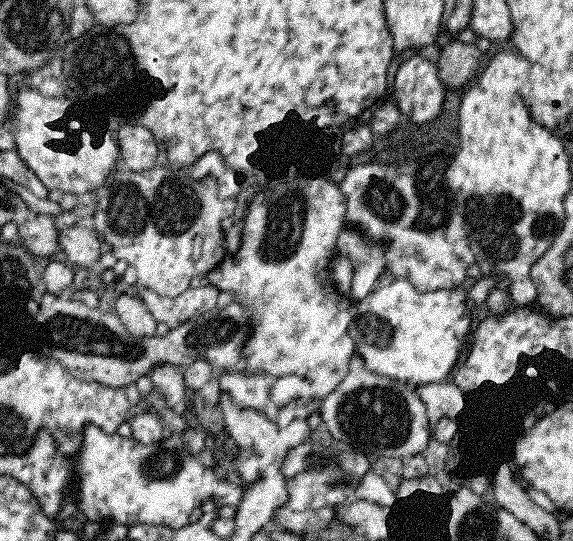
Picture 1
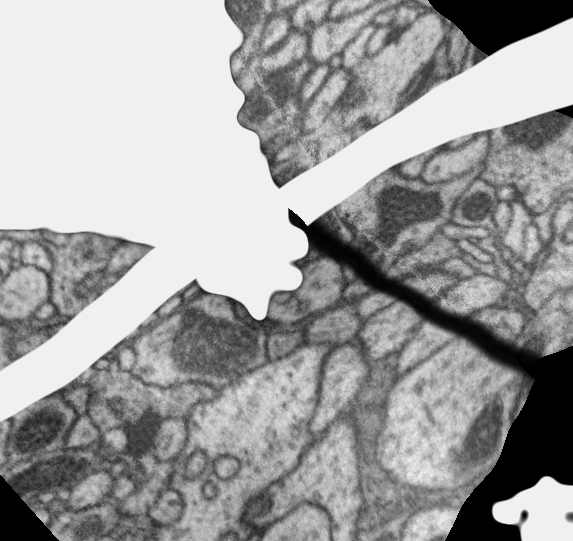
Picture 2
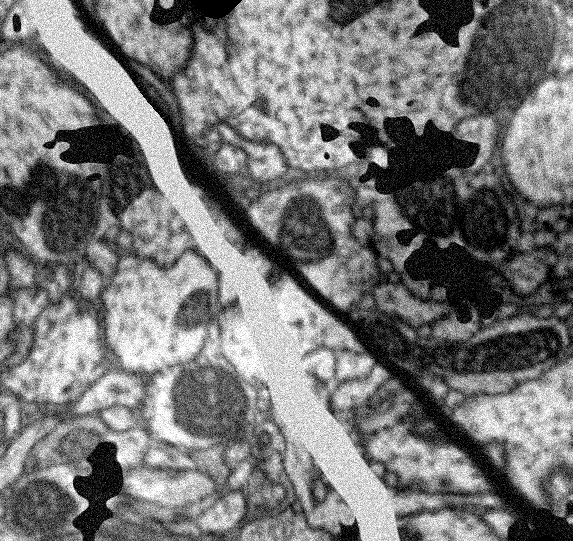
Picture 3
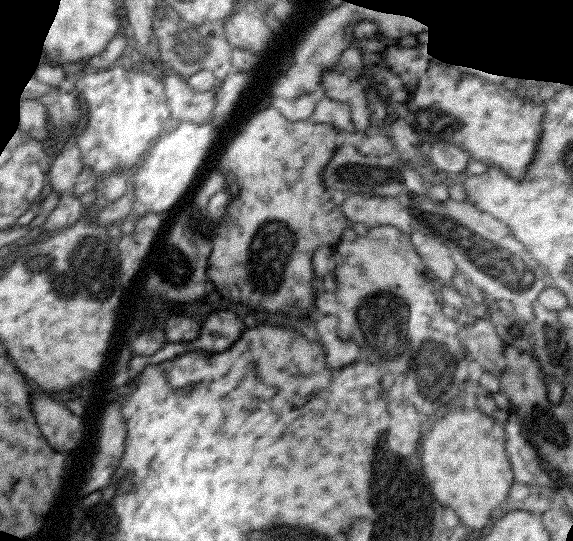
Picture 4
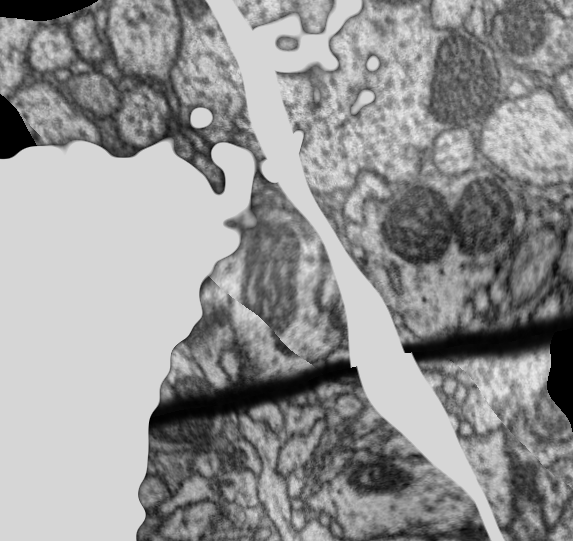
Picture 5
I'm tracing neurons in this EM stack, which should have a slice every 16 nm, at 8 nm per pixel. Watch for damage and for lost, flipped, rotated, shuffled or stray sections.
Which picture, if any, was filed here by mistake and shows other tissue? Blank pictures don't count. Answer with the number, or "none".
2

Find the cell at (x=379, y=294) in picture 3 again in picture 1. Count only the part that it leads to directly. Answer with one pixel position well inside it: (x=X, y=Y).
(x=189, y=306)

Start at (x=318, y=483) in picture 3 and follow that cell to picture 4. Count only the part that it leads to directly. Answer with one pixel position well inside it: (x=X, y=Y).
(x=364, y=29)

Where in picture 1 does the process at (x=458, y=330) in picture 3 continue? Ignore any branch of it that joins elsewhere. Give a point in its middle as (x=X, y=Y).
(x=132, y=312)

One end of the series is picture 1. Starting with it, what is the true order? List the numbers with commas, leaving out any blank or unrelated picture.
1, 5, 4, 3

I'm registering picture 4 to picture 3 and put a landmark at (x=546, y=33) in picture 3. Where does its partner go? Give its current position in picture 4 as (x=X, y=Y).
(x=422, y=532)

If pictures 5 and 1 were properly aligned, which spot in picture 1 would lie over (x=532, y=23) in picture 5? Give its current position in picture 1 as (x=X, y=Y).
(x=18, y=21)

